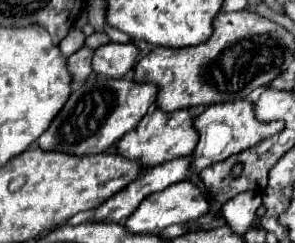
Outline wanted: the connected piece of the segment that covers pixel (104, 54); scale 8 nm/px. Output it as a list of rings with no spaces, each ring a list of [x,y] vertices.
[[[108,43],[104,47],[98,47],[92,59],[92,67],[98,75],[108,77],[124,77],[134,69],[134,63],[138,61],[140,49],[134,43]]]

